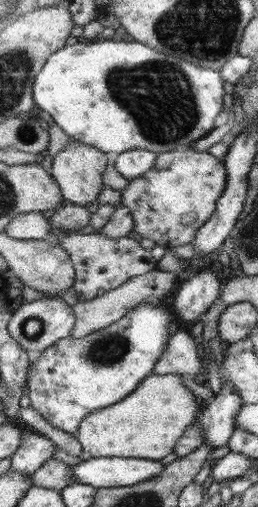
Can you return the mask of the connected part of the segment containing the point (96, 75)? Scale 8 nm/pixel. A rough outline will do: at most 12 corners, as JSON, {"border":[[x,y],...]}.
{"border":[[66,45],[33,100],[71,140],[159,155],[210,133],[220,71]]}

